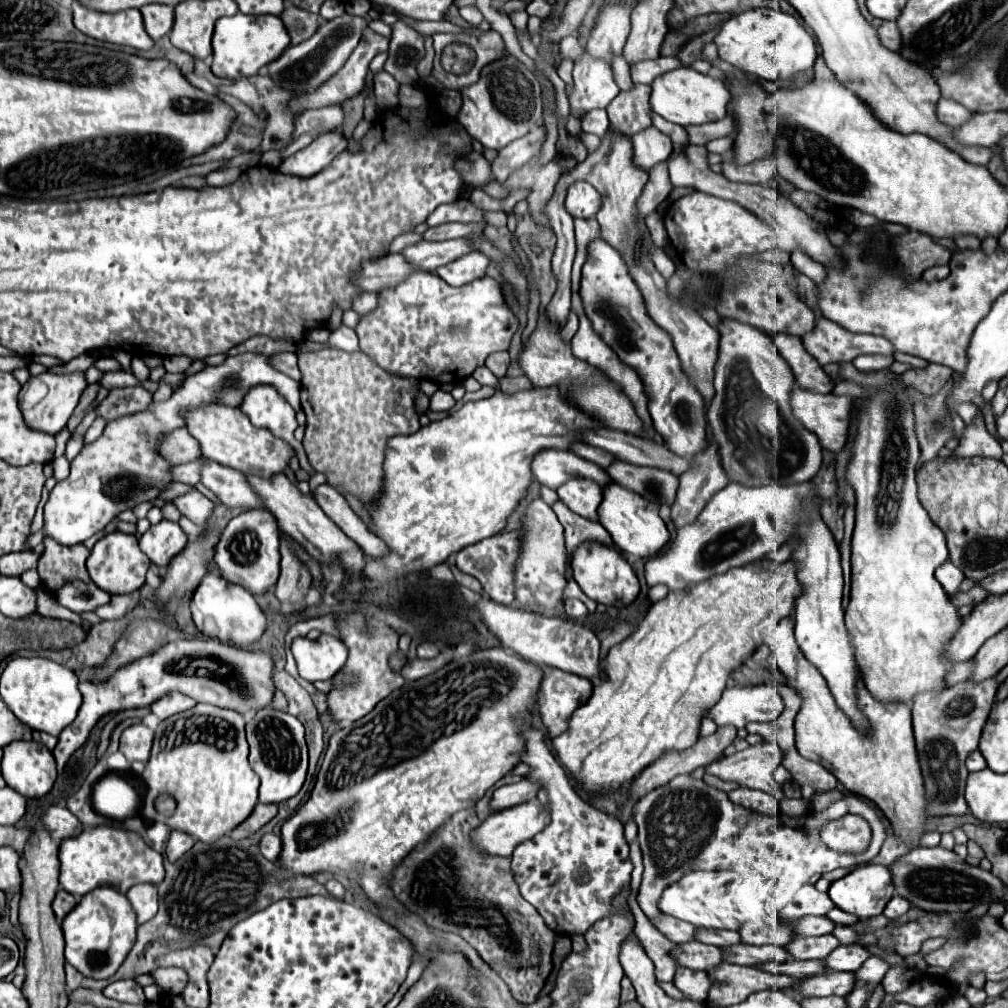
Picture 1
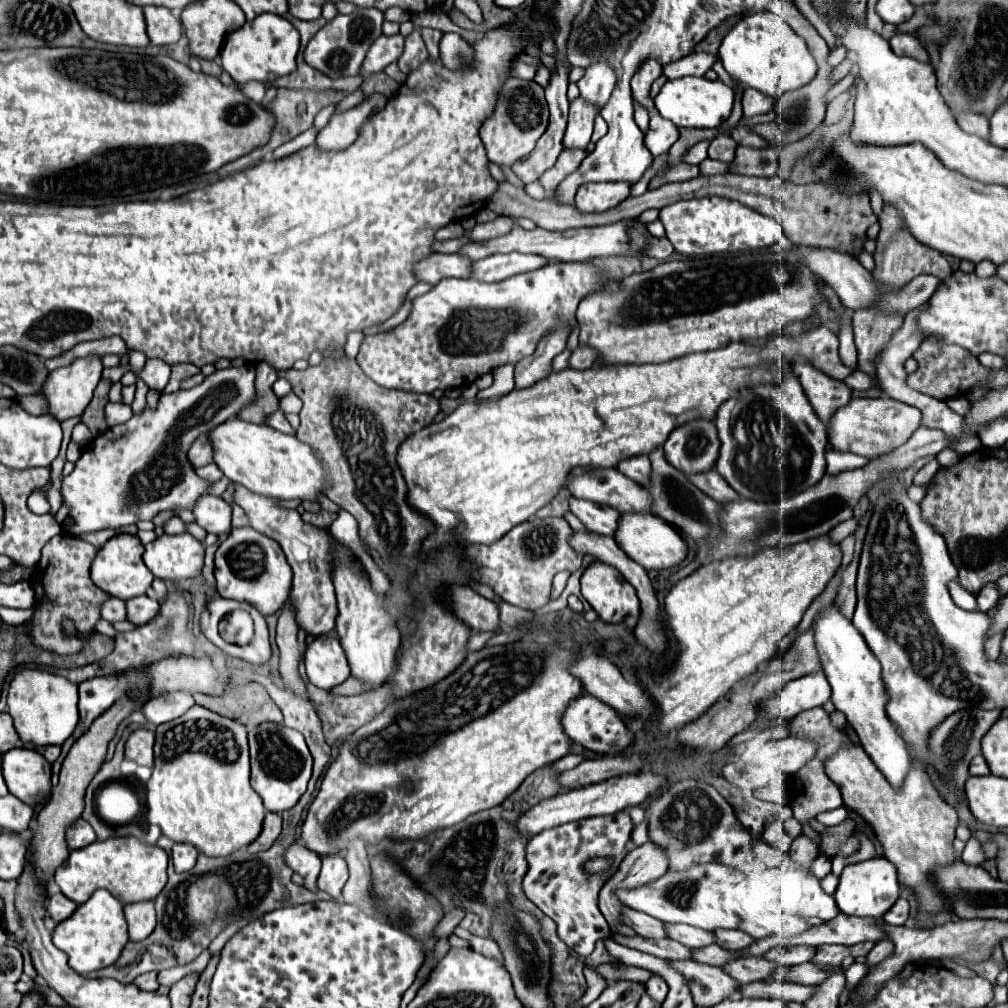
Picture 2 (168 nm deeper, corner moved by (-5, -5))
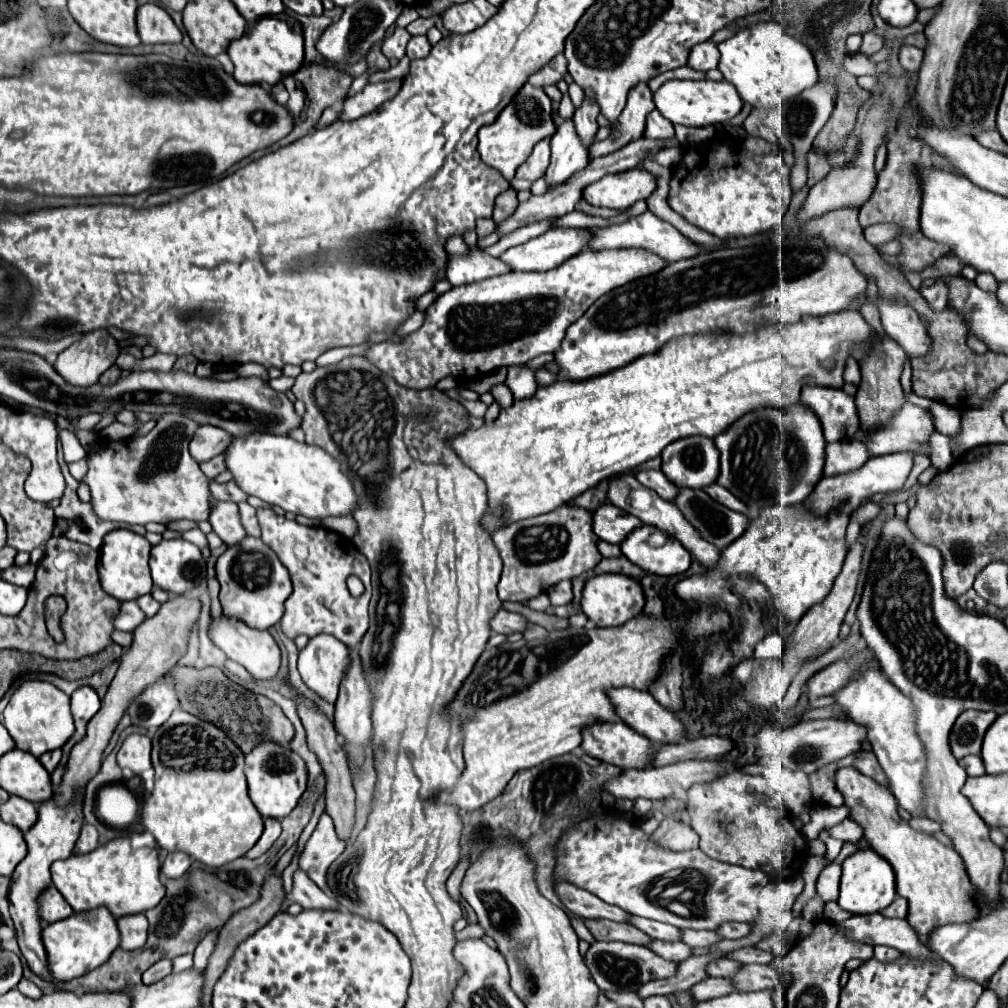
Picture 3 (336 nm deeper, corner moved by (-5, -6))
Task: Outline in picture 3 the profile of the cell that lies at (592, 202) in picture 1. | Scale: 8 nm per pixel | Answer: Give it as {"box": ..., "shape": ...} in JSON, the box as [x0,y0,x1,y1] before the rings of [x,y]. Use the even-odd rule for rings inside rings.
{"box":[582,168,656,208],"shape":[[[642,168],[608,174],[584,188],[582,198],[598,208],[630,208],[634,202],[648,198],[656,188],[656,180]]]}

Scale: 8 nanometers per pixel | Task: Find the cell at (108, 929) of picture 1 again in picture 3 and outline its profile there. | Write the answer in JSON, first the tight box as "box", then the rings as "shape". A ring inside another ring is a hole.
{"box":[42,906,120,982],"shape":[[[100,906],[88,912],[74,912],[72,916],[60,922],[48,924],[42,930],[42,942],[48,952],[48,966],[52,976],[56,980],[68,982],[90,972],[92,968],[102,966],[110,958],[110,954],[120,946],[120,930],[112,912],[106,906]]]}

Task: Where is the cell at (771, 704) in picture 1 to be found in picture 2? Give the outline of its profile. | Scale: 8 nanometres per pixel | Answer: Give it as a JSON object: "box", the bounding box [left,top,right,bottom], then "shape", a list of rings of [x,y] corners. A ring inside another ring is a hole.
{"box":[762,671,830,721],"shape":[[[822,671],[790,681],[776,697],[762,703],[762,713],[768,719],[786,719],[790,721],[806,709],[824,705],[830,699],[830,685]]]}

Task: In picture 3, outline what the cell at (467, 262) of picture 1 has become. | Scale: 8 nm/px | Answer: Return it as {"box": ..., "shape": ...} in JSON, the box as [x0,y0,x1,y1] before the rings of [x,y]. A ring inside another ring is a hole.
{"box":[500,228,584,272],"shape":[[[552,228],[538,238],[508,248],[500,260],[514,272],[546,272],[584,248],[584,230]]]}

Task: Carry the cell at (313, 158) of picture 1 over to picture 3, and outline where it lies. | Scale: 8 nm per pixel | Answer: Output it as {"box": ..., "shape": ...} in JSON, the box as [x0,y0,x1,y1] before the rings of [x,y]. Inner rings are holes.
{"box":[340,80,400,120],"shape":[[[390,80],[390,82],[380,82],[380,84],[366,84],[366,88],[344,100],[342,112],[340,112],[340,120],[356,120],[364,114],[374,112],[380,104],[384,104],[386,100],[394,98],[396,92],[400,90],[400,80]]]}

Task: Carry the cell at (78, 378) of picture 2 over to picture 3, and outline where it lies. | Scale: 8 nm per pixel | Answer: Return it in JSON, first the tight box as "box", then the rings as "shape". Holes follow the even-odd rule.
{"box":[56,330,120,386],"shape":[[[106,330],[88,332],[82,340],[58,354],[56,372],[70,386],[92,386],[116,362],[120,346]]]}

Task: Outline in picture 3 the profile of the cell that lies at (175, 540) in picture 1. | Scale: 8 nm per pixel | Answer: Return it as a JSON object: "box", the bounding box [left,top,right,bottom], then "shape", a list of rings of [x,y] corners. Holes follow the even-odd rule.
{"box":[150,538,206,594],"shape":[[[182,538],[162,540],[158,546],[152,546],[150,572],[154,584],[162,590],[184,594],[204,580],[206,562],[198,546]]]}

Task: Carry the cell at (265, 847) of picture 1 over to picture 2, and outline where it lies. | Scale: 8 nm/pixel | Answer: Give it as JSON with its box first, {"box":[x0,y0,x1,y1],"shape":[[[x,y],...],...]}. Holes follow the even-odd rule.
{"box":[284,845,320,893],"shape":[[[292,845],[286,851],[284,861],[290,865],[292,871],[296,871],[304,879],[304,885],[302,887],[306,887],[312,893],[318,891],[316,879],[318,879],[318,873],[320,873],[320,859],[318,859],[316,853],[308,851],[302,845]]]}

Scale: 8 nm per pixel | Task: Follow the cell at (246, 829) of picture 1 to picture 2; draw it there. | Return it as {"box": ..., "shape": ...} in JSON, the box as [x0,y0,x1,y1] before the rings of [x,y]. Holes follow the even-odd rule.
{"box":[248,813,282,853],"shape":[[[268,813],[266,819],[264,819],[264,827],[262,827],[262,833],[258,835],[256,841],[252,841],[248,845],[248,853],[260,853],[260,851],[266,851],[272,847],[272,843],[278,839],[282,831],[282,817],[276,815],[276,813]]]}

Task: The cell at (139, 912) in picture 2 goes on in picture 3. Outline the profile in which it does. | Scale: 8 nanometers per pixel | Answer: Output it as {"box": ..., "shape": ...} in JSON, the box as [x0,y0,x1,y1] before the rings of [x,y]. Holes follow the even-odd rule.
{"box":[118,914,148,950],"shape":[[[130,914],[118,918],[118,928],[120,928],[120,948],[124,950],[136,950],[146,944],[146,934],[148,934],[148,920],[144,914]]]}

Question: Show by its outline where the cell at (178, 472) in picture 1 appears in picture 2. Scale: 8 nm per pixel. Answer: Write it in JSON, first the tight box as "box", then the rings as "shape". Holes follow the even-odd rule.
{"box":[196,463,222,481],"shape":[[[210,463],[210,465],[204,465],[204,467],[198,467],[196,473],[202,477],[202,479],[208,479],[208,481],[218,481],[222,477],[222,471],[216,467],[216,463]]]}

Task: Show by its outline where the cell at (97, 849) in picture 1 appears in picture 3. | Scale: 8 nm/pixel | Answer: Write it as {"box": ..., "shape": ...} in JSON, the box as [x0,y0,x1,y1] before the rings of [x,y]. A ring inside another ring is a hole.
{"box":[52,838,164,918],"shape":[[[114,838],[88,854],[72,854],[52,864],[52,882],[74,912],[108,906],[116,918],[154,908],[164,898],[160,882],[160,858],[156,848],[130,848],[130,838]]]}

